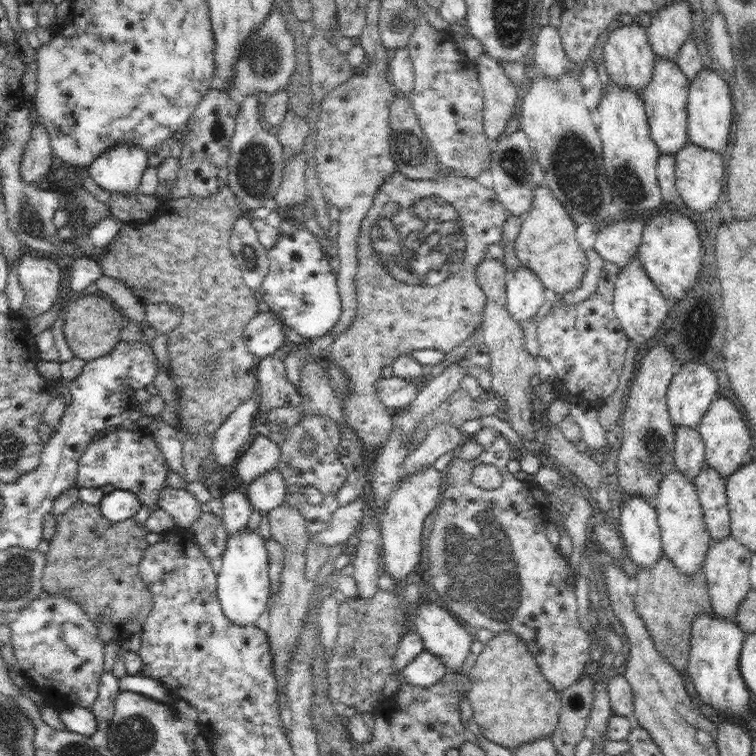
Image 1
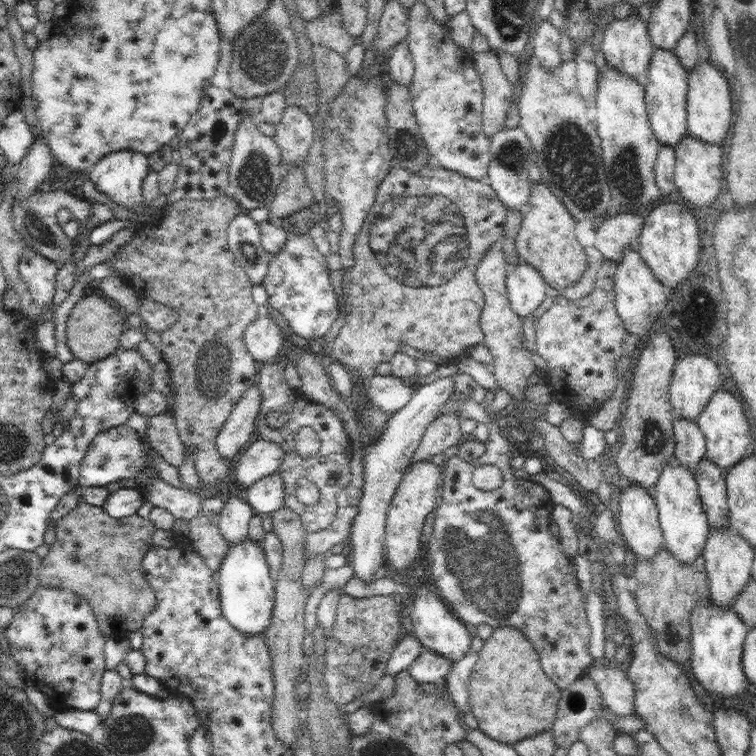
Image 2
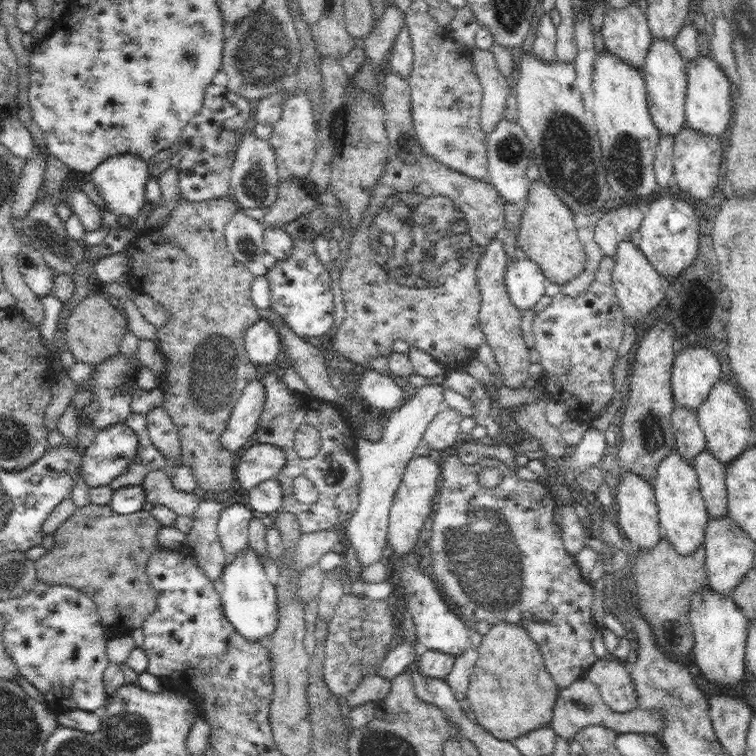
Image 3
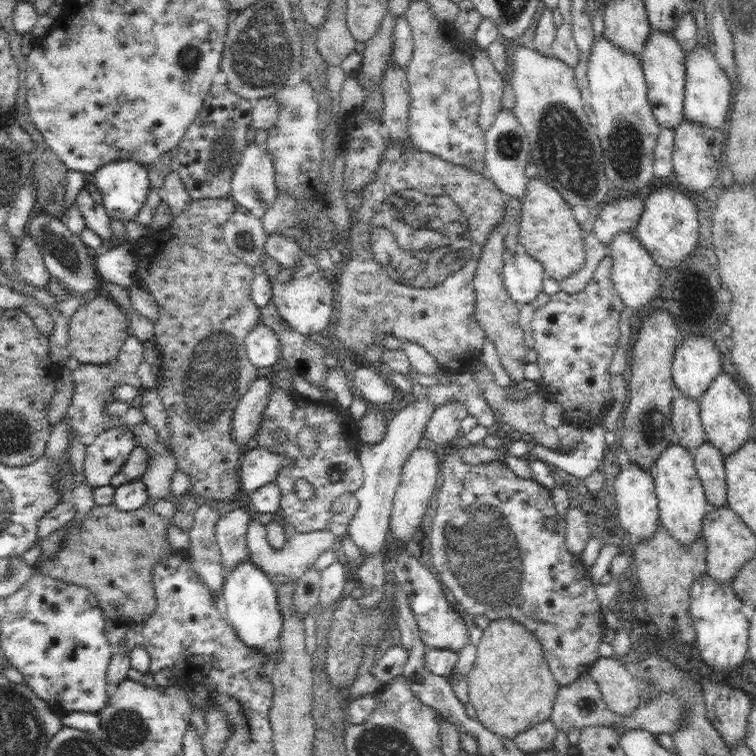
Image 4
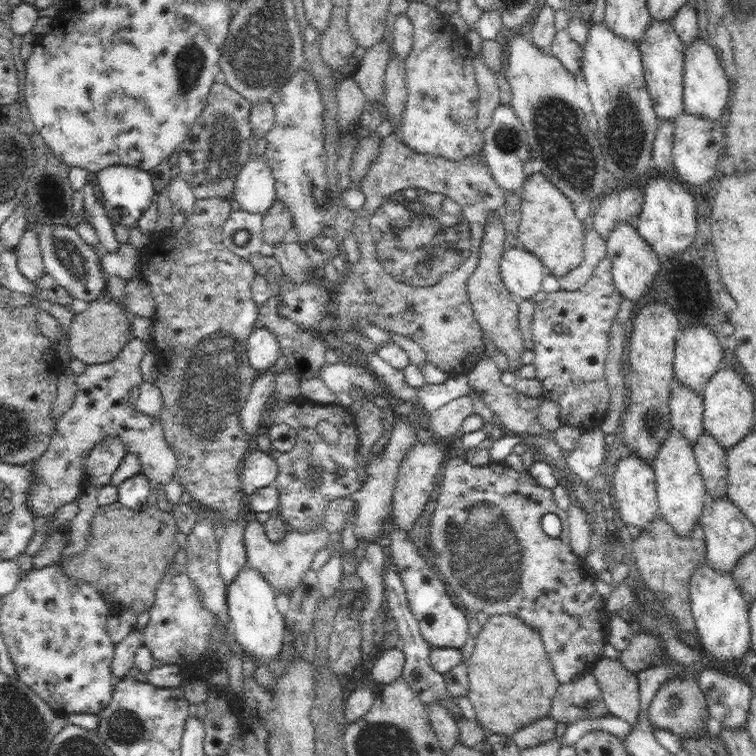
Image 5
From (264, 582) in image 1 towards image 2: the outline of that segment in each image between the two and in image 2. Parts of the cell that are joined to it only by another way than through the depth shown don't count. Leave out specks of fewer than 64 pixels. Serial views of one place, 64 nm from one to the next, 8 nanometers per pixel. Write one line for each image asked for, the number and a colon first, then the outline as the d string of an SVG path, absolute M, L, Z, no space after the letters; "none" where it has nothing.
2: M249 538L243 544L229 548L219 568L217 586L223 618L243 636L263 636L271 626L273 604L275 604L275 582L269 580L263 548Z

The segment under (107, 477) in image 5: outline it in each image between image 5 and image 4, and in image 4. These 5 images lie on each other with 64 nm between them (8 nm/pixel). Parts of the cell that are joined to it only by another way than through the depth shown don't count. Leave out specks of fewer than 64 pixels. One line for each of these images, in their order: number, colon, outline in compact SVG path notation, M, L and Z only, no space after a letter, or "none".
4: M113 428L93 438L87 444L83 460L85 482L93 488L103 488L111 484L113 476L117 476L117 472L123 468L135 446L137 444L129 428Z

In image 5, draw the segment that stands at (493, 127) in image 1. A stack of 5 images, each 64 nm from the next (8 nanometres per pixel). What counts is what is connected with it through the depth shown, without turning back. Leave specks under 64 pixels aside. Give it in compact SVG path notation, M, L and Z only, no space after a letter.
M475 54L473 58L473 66L475 66L475 84L477 84L477 130L483 132L489 122L491 122L491 114L497 108L499 100L499 92L495 88L495 80L493 80L493 72L489 72L489 68L483 64L481 56Z

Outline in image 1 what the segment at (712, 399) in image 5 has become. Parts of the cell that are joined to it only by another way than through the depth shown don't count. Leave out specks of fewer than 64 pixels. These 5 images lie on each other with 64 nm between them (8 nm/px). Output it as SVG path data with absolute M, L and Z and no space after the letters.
M717 394L717 398L709 404L709 410L699 420L697 430L699 430L699 434L703 438L703 444L705 444L705 464L715 468L723 478L731 476L751 454L753 436L749 436L749 430L743 422L743 416L735 408L735 404L729 402L721 394Z

